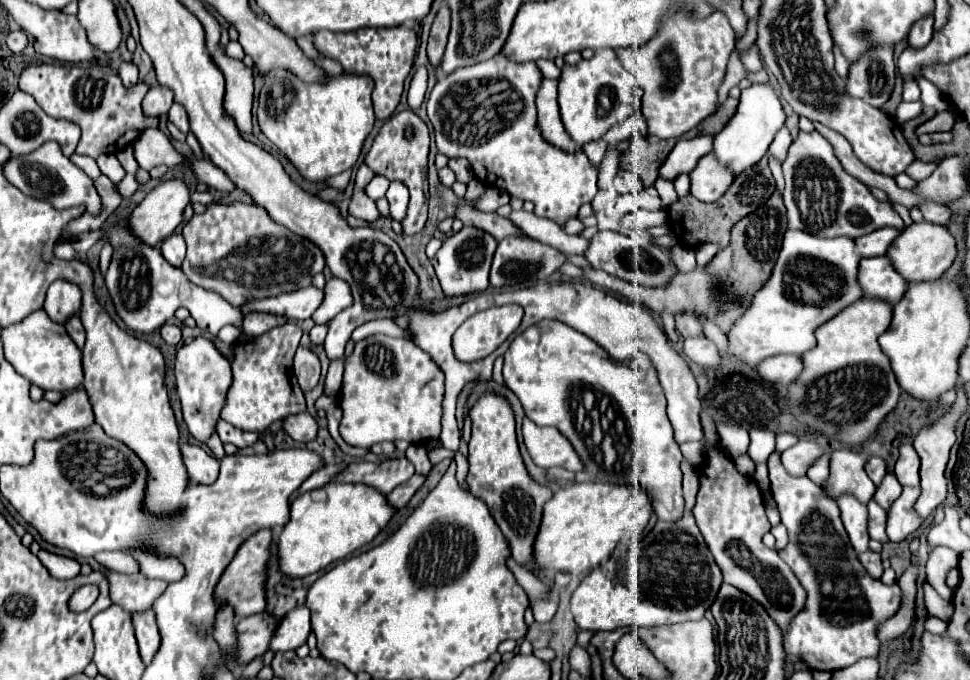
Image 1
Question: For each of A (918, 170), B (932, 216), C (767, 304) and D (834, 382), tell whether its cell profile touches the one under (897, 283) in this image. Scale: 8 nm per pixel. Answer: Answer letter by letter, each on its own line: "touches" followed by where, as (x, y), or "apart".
A: apart
B: apart
C: touches (857, 278)
D: touches (878, 298)

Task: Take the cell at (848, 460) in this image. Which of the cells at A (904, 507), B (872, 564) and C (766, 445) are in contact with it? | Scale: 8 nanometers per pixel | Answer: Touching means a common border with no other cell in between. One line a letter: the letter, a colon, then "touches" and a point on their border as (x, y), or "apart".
A: apart
B: apart
C: apart

